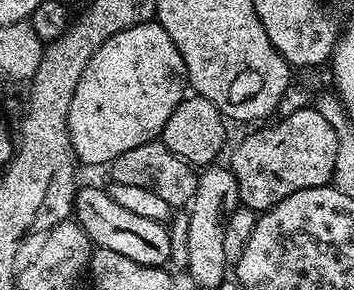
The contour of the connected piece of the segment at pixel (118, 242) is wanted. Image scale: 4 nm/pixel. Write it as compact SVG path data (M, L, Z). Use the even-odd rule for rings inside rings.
M84 186L75 195L75 221L87 232L89 241L94 247L111 248L111 252L119 252L119 256L127 256L127 260L135 260L135 264L164 267L171 256L171 236L166 223L146 220L144 216L135 216L135 212L127 212L127 208L115 204L104 189L97 186Z

